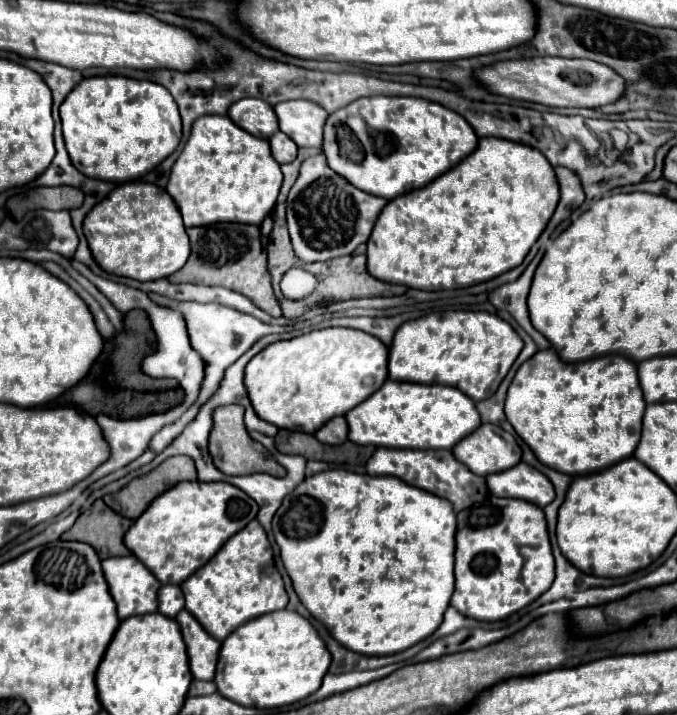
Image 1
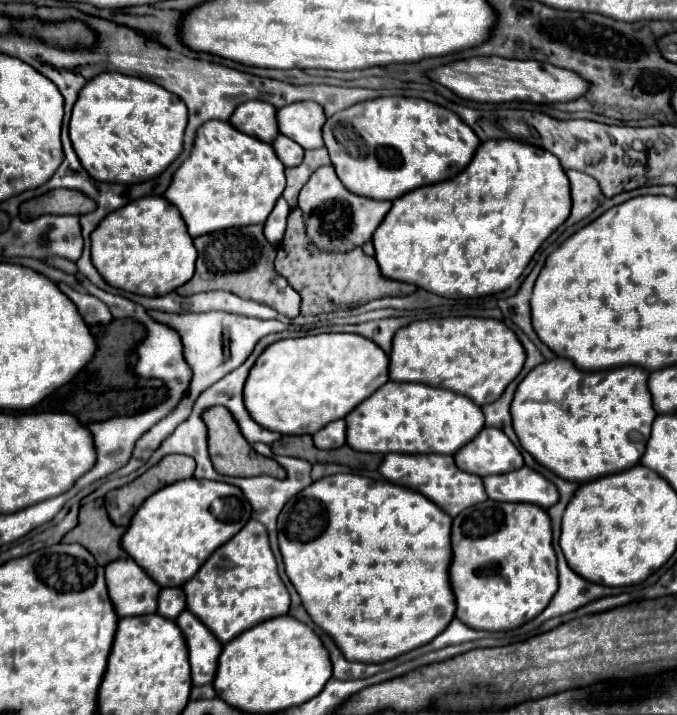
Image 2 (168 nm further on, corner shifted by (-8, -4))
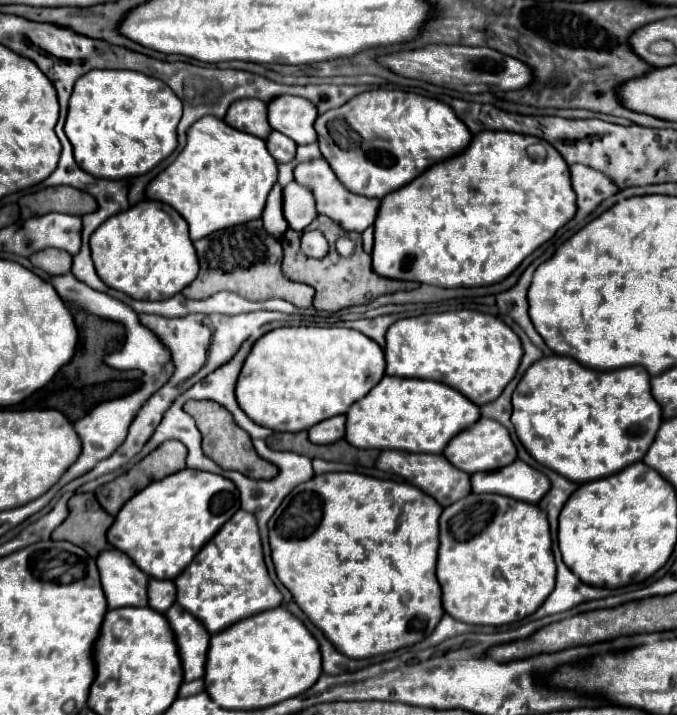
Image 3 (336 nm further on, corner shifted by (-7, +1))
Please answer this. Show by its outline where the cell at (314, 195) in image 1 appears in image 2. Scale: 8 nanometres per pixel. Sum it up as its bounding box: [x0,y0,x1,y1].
[298,166,392,252]

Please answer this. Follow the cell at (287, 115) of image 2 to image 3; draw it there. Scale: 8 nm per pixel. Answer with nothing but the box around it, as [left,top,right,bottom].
[269,95,317,145]

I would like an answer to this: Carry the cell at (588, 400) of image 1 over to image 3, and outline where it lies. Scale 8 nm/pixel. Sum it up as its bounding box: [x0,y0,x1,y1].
[511,357,661,483]

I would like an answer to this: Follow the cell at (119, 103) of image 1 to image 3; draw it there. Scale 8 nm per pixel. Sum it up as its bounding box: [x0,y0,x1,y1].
[65,69,181,179]

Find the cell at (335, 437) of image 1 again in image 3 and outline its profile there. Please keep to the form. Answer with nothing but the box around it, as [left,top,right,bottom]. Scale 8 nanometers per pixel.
[309,415,345,443]

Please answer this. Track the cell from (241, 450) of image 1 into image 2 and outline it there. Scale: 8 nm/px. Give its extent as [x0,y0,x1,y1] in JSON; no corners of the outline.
[202,406,286,478]

